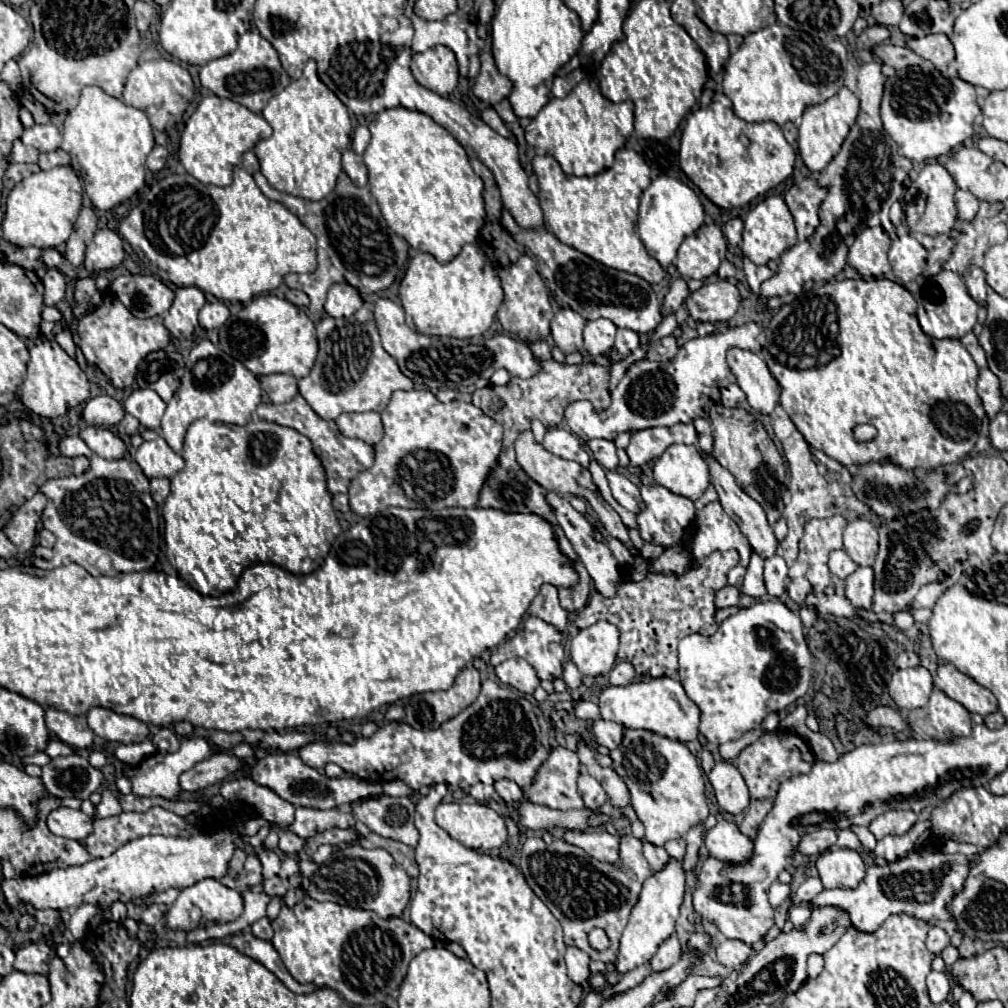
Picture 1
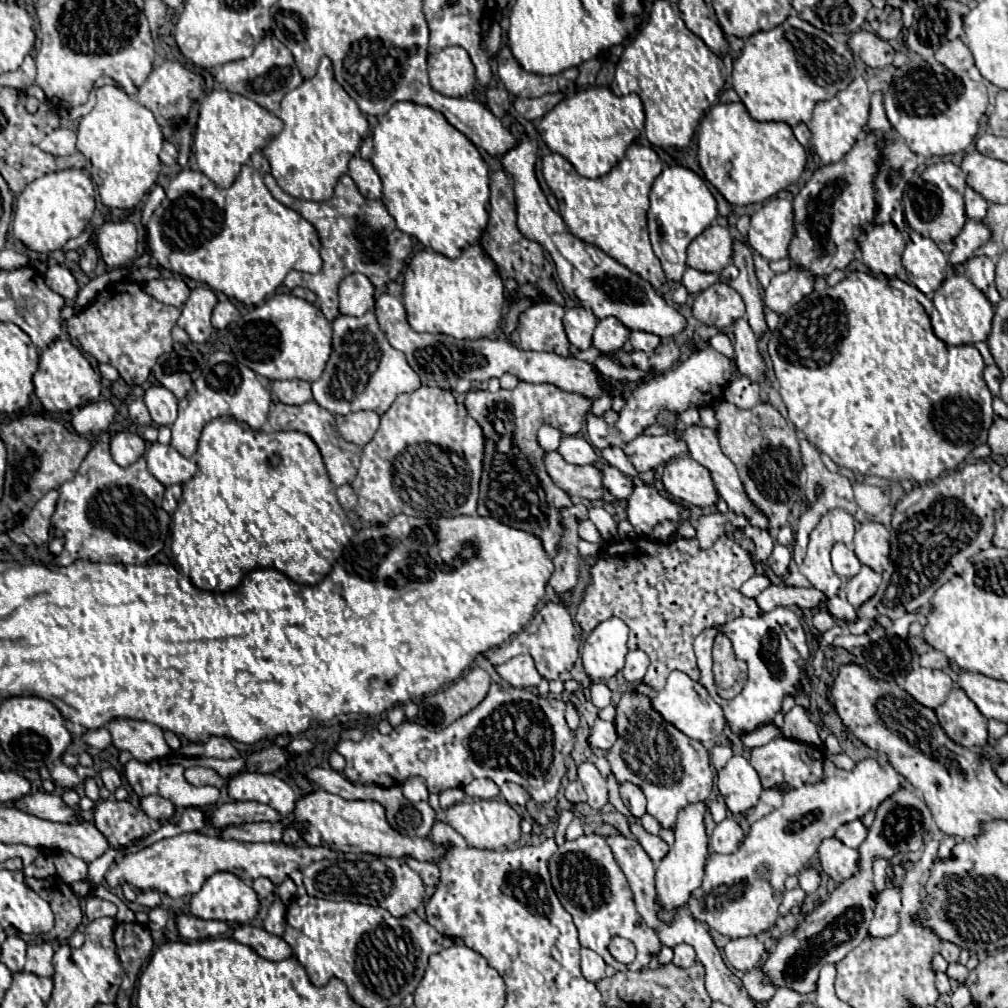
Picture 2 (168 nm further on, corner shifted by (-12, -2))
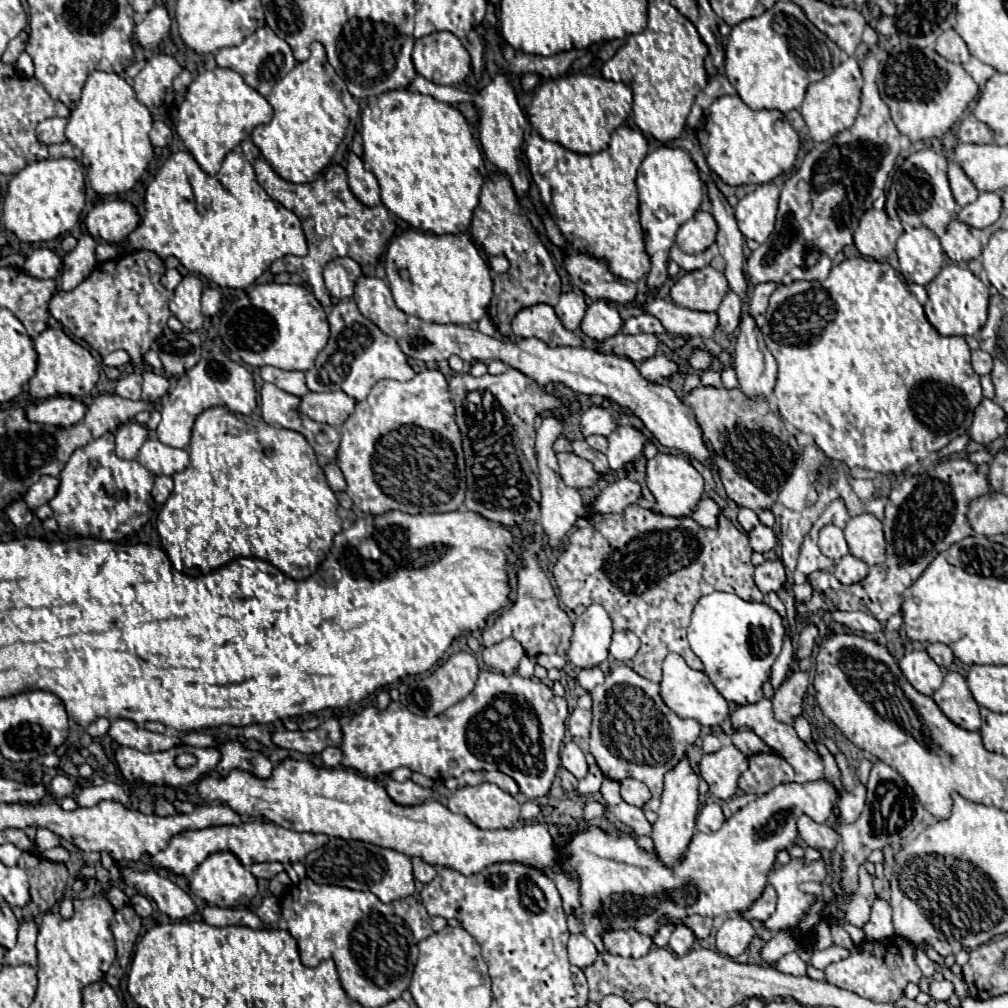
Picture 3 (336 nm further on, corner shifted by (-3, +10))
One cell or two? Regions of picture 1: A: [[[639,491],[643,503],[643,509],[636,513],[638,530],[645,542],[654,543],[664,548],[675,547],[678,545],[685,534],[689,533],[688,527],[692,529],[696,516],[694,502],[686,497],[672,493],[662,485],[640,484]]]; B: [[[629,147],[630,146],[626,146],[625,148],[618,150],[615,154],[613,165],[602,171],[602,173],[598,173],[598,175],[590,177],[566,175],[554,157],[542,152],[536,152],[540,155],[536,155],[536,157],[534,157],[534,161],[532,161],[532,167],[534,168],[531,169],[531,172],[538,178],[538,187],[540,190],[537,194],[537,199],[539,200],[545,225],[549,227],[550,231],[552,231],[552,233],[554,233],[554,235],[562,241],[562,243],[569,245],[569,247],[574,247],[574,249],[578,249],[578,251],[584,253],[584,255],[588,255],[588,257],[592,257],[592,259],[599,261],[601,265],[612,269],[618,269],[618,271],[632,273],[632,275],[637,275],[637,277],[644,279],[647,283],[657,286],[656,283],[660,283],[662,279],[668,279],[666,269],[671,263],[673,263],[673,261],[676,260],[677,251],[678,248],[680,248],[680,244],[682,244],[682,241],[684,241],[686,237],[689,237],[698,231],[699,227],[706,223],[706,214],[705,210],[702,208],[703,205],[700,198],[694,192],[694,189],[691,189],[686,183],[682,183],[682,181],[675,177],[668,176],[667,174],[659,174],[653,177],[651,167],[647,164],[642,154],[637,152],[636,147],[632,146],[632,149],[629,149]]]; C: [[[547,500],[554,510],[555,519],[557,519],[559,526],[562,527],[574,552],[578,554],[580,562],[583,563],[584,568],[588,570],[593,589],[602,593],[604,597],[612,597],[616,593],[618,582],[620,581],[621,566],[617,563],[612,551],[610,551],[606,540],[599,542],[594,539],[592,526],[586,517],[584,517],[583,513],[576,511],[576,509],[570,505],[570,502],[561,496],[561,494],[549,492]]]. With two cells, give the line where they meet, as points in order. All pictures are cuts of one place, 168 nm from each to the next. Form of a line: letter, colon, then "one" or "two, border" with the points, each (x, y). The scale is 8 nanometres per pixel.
A: one
B: two, border (653, 177), (639, 196), (636, 231), (647, 252), (665, 270)
C: one

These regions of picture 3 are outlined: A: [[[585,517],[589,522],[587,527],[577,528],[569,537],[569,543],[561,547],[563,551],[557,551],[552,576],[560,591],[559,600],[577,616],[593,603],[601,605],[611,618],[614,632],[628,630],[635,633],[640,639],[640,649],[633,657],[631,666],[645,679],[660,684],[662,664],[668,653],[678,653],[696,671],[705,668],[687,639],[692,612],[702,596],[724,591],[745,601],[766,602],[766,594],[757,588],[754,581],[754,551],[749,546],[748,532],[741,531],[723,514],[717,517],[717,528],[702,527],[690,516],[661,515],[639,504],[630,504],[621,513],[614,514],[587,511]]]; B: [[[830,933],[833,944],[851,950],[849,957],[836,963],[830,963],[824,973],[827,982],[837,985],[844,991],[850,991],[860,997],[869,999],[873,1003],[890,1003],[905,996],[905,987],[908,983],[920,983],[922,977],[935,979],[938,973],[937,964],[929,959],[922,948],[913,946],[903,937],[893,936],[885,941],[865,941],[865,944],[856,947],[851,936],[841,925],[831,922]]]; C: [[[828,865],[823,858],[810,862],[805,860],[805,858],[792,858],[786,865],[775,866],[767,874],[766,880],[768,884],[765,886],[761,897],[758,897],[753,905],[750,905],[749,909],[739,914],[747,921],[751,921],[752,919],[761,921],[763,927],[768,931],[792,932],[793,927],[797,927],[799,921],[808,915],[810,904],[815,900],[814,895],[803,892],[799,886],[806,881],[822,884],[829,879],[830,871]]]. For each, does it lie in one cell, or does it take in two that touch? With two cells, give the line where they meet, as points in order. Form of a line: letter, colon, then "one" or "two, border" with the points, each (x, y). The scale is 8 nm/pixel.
A: one
B: two, border (914, 946), (914, 962), (922, 976)
C: two, border (767, 884), (773, 888), (776, 900), (773, 911), (762, 922)

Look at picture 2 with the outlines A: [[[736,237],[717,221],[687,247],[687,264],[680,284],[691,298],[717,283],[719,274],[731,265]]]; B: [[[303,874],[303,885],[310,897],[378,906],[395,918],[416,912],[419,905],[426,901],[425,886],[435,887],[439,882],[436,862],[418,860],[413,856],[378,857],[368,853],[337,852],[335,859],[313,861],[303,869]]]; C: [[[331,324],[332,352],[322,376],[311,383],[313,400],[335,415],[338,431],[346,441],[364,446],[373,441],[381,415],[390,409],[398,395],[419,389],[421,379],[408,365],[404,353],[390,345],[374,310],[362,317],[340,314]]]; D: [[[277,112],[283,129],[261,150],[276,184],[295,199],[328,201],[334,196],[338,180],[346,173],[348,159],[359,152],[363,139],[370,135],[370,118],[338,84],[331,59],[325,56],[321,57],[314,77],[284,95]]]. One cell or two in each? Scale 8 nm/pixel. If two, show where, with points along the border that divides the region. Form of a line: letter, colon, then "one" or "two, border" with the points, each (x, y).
A: two, border (689, 267), (691, 266), (703, 272), (718, 274)
B: two, border (405, 858), (404, 860), (418, 873), (424, 886)
C: two, border (380, 415), (374, 410), (364, 409), (335, 416)
D: one

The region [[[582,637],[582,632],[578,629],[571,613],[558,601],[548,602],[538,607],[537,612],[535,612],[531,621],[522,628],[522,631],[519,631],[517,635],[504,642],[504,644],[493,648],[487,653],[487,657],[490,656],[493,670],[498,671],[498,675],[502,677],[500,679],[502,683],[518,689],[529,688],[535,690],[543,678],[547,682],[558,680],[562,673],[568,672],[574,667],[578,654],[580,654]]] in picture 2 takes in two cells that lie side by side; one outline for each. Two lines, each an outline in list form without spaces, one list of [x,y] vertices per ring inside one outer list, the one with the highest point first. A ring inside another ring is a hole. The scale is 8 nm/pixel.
[[[548,602],[540,605],[531,621],[504,644],[493,648],[487,653],[492,661],[492,667],[502,665],[513,657],[527,654],[535,662],[540,676],[547,682],[558,680],[561,674],[570,671],[578,659],[582,644],[582,632],[578,629],[571,613],[560,602]]]
[[[527,654],[513,657],[506,663],[493,667],[493,670],[498,671],[502,683],[518,689],[535,690],[543,679],[536,669],[535,662]]]

